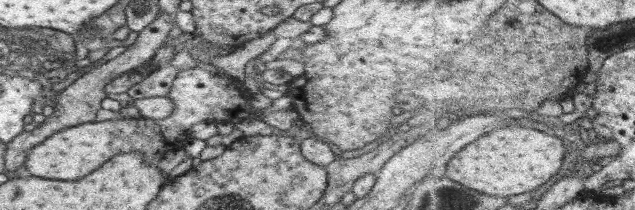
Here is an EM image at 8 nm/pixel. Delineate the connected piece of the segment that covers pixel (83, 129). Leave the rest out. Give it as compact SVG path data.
M196 66L177 72L165 97L173 103L173 112L166 118L160 120L120 118L93 121L61 129L29 149L23 168L33 177L75 181L100 167L112 156L126 152L138 152L142 155L145 166L155 167L165 153L187 145L187 141L192 138L189 127L195 123L255 119L275 129L286 130L298 119L297 112L293 109L291 112L276 111L260 114L261 110L254 110L249 106L251 93L243 88L241 83L229 79L226 75L213 74Z

